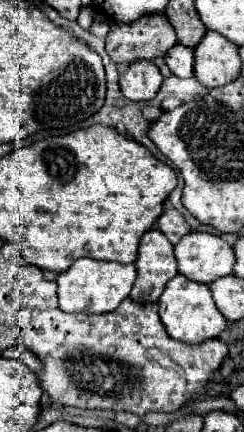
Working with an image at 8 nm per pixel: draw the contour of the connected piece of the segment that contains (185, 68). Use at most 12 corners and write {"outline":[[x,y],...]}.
{"outline":[[175,44],[165,62],[179,78],[193,76],[193,48]]}

